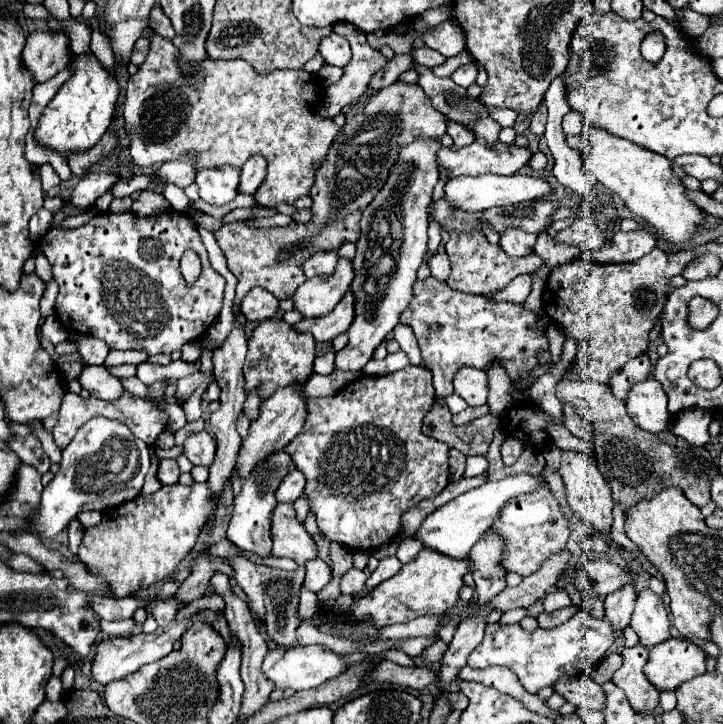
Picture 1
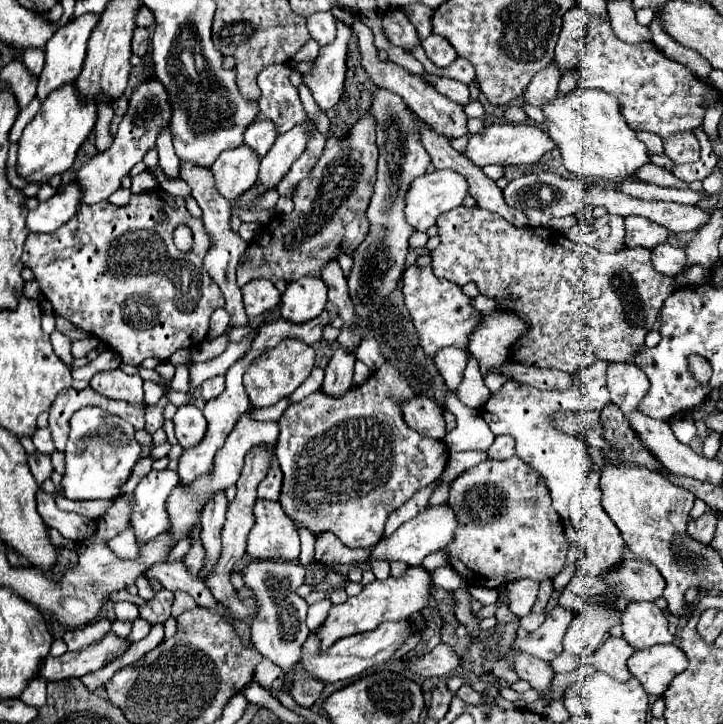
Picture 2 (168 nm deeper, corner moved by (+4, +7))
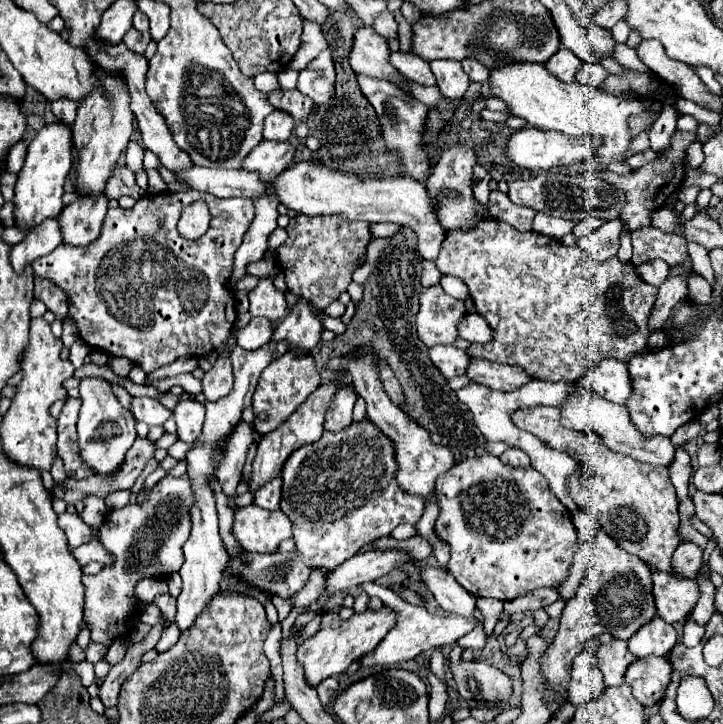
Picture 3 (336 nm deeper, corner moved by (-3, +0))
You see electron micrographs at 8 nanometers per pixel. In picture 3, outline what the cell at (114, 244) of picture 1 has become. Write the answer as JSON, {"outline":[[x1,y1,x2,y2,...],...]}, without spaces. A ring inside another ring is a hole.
{"outline":[[160,192,160,194,146,194,142,196,134,208,116,208,108,210,100,236,88,246,72,246,60,244,48,256,38,258,32,268,34,274,40,278,52,280,68,298,70,318,76,322,80,338,92,346,106,350,112,356,124,356,138,364,146,374,170,364,182,356,204,356,212,352,218,344,228,338,236,322,236,298,226,288,230,282,230,274,234,268,234,254,236,248,242,244,242,236,252,222,252,200,244,198,216,198,208,196,208,192],[202,200,208,204,210,210,210,228,208,232,196,240,184,240,178,230,180,212,196,202],[106,286,112,286,112,312,104,298]]}

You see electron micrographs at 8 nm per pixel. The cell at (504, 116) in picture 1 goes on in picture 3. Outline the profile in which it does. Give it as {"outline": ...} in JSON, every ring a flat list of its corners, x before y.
{"outline":[[392,52,390,62,406,78,410,78,410,80,422,84,422,86,436,86,436,78,432,76,428,62,420,60,420,56,404,54,404,52]]}

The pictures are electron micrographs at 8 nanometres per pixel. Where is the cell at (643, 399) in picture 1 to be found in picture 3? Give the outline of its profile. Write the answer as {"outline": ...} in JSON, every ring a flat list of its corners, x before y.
{"outline":[[602,360,582,378,582,382,588,384,588,388,598,392,602,398,612,400,620,406,624,406,634,392,628,364,620,360]]}

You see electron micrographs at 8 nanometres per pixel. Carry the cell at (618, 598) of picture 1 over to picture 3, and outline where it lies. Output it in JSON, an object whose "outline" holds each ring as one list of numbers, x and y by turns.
{"outline":[[584,650,574,658,568,684,568,700,576,706,588,700,594,700,606,686,602,682,602,672,596,662,594,650]]}

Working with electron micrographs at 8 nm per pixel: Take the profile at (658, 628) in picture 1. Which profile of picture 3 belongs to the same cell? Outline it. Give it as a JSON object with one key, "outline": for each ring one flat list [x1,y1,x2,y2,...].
{"outline":[[654,616,628,640,630,652,638,658,646,658,650,654,666,656,674,644,676,644,676,630,670,624,666,624,660,616]]}

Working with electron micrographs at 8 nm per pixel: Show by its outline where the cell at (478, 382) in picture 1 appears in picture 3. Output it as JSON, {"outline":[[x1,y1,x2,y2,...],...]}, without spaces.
{"outline":[[436,346,436,348,430,348,428,354,430,354,430,360,446,378,464,376,470,364,470,356,456,346]]}

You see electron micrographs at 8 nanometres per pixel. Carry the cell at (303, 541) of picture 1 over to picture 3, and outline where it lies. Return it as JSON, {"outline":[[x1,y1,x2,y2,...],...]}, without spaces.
{"outline":[[250,504,236,510,234,536,246,552,276,552,282,540,292,538,292,522,282,510,270,512]]}

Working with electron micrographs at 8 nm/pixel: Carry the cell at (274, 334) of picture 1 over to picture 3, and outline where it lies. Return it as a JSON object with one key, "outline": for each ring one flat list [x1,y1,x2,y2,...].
{"outline":[[286,352,280,358,276,358,274,362,270,362,270,366,264,368,256,392,252,396,252,410,254,410,254,428,260,434,268,434,272,430,276,430,282,422,286,422,290,418,290,414,320,386,320,370,316,368,316,362,310,354,294,354,294,352]]}

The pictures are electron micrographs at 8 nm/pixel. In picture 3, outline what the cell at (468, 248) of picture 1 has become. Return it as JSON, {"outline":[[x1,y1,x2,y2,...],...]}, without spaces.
{"outline":[[482,218,468,230,448,230,434,262,442,274,456,276,468,286,478,314,482,314,494,328,492,344,472,344,470,350,466,350,472,358,520,366,534,378,548,382,578,382,604,358,628,362,636,352,646,350,652,334,648,320,654,310,658,288,646,284,638,276,636,266,620,262,618,256,612,256,606,262,594,262,580,246,564,246,550,236,520,232,506,222]]}

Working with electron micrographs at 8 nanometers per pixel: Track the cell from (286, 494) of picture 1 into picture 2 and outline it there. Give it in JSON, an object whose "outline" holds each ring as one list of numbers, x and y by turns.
{"outline":[[273,461,267,477,259,483,259,497,267,499,267,501,277,501,279,493,281,493,281,481,283,481,283,473,281,473,277,461]]}

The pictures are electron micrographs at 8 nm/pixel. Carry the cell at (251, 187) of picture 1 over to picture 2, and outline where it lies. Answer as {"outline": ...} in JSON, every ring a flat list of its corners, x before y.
{"outline":[[269,119,253,121,245,131,245,143,249,147,253,147,261,157,273,147,275,139,277,139,277,129,275,129,273,121,269,121]]}

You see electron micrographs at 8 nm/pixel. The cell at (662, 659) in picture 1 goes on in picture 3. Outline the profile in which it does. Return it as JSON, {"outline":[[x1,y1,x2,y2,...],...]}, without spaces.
{"outline":[[648,656,628,666,626,684,632,686,632,694,640,704,654,706,664,698,666,688,672,682,672,674,674,668,668,658]]}

